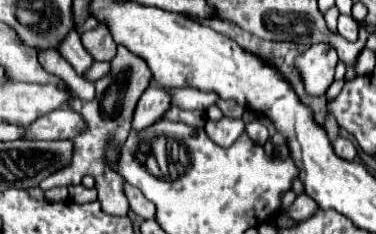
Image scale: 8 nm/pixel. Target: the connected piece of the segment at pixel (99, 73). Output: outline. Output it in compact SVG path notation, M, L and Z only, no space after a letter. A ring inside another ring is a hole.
M94 62L84 78L90 80L90 82L96 82L96 80L100 80L108 74L108 68L110 68L110 62Z

